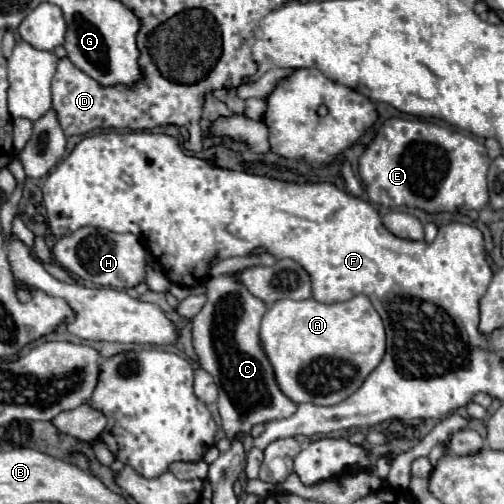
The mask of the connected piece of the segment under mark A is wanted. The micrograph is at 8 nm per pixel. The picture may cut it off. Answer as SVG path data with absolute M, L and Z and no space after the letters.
M360 294L348 302L340 304L322 304L314 298L310 300L278 300L268 306L262 326L260 326L260 340L262 346L274 366L274 374L282 392L294 400L296 404L312 402L318 406L330 406L346 400L346 396L354 394L366 376L380 364L386 352L386 330L384 322L374 310L368 296Z

